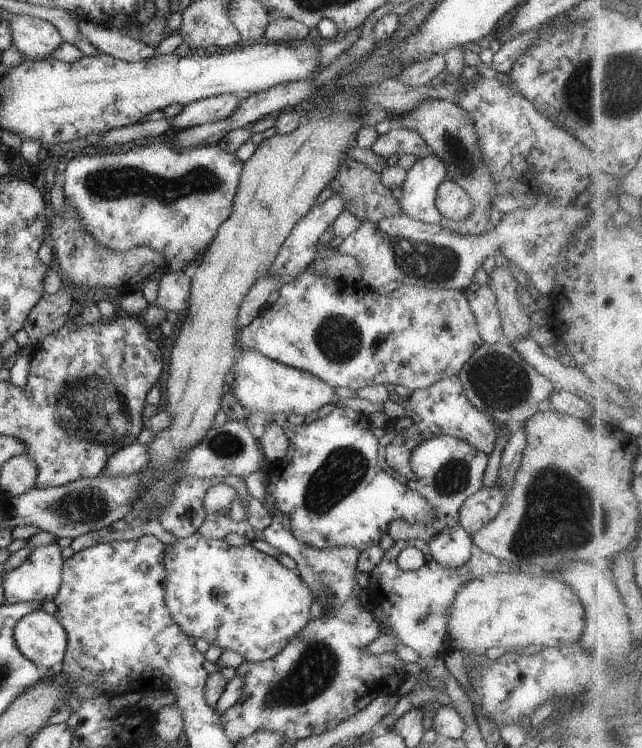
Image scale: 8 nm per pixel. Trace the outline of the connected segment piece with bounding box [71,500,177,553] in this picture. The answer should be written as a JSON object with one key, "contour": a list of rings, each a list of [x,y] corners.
{"contour":[[[138,500],[134,510],[130,511],[123,519],[117,520],[110,526],[97,531],[80,535],[72,539],[71,547],[78,553],[100,543],[135,539],[142,535],[152,535],[164,544],[176,544],[176,537],[169,533],[156,519],[148,519],[143,510],[143,503]]]}

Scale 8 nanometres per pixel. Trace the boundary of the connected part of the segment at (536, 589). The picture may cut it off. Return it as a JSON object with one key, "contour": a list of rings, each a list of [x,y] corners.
{"contour":[[[526,571],[518,573],[502,573],[486,575],[467,582],[460,590],[454,604],[450,608],[448,634],[452,646],[461,652],[472,648],[487,651],[492,647],[500,647],[509,651],[517,646],[541,646],[541,648],[558,648],[566,644],[581,641],[584,632],[586,610],[578,595],[564,581],[550,576],[533,577]]]}

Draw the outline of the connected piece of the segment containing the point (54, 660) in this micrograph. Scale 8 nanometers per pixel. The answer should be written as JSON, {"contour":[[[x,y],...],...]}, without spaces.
{"contour":[[[32,611],[14,627],[13,635],[18,650],[41,669],[57,669],[62,664],[68,639],[64,627],[54,615]]]}

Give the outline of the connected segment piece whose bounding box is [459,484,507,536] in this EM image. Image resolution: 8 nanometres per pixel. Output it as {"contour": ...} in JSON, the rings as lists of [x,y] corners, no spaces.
{"contour":[[[499,484],[471,494],[459,510],[459,524],[472,536],[500,512],[507,500]]]}

